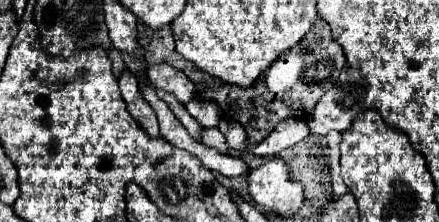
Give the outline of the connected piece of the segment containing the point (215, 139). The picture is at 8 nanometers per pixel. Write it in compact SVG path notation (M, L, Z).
M204 129L202 133L202 143L206 143L208 147L214 147L220 153L228 153L228 145L226 145L226 137L222 137L220 129Z

